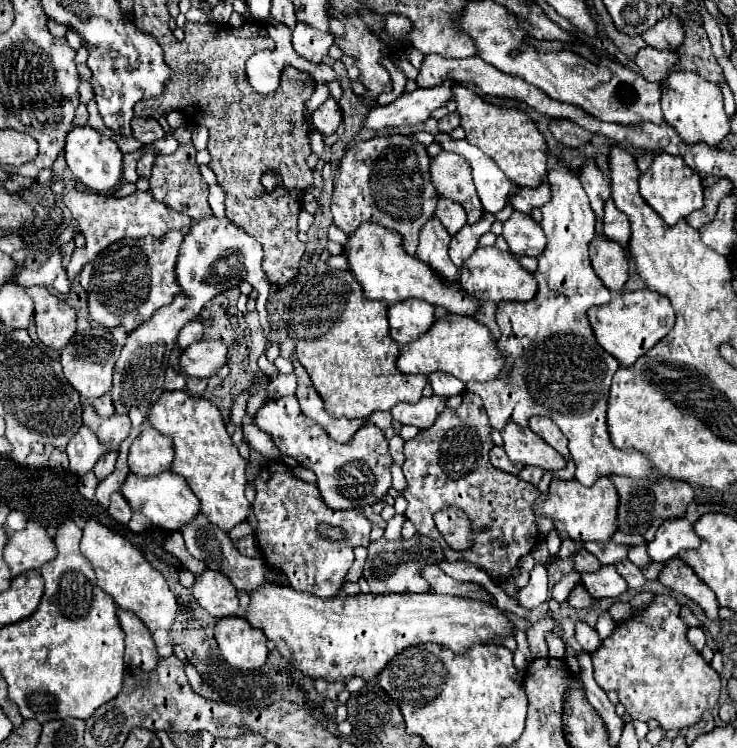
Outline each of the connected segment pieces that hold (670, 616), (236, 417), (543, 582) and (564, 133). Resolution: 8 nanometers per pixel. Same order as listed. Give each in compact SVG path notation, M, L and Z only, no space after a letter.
M655 596L649 608L621 622L591 654L599 686L605 692L615 690L631 718L643 722L655 718L663 730L681 730L695 724L705 710L717 704L721 690L719 674L687 642L687 626L679 620L679 610L675 598Z
M249 390L247 392L243 392L241 396L239 396L239 400L233 404L233 408L231 408L231 416L229 416L229 422L233 424L233 426L241 426L243 424L243 418L245 418L245 406L247 406L247 398L249 398Z
M535 564L535 568L531 570L531 580L525 588L521 588L517 592L517 602L523 608L537 608L541 602L545 602L549 598L549 588L547 588L547 568L541 564Z
M551 118L549 132L553 134L553 138L559 144L563 144L567 148L579 148L579 146L587 144L591 138L591 132L587 132L585 128L581 128L579 124L575 124L567 118Z

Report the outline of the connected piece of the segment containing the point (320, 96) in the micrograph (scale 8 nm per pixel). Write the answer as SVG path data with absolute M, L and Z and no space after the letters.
M319 82L317 88L315 88L315 92L313 92L313 96L307 100L307 116L309 116L321 102L325 102L327 98L329 98L329 82Z

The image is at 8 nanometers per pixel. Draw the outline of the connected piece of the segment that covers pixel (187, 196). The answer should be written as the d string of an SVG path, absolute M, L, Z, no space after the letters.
M193 144L179 146L173 154L167 154L167 156L159 154L155 158L153 174L151 174L151 192L157 196L157 200L163 200L177 212L187 214L191 220L205 220L213 216L209 202L207 202L207 184L201 180L201 174L195 162Z

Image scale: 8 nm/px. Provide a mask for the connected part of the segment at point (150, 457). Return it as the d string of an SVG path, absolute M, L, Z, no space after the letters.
M147 428L133 440L127 456L127 466L131 474L139 478L151 478L157 476L159 472L169 470L171 460L173 460L171 440L155 432L153 428Z

